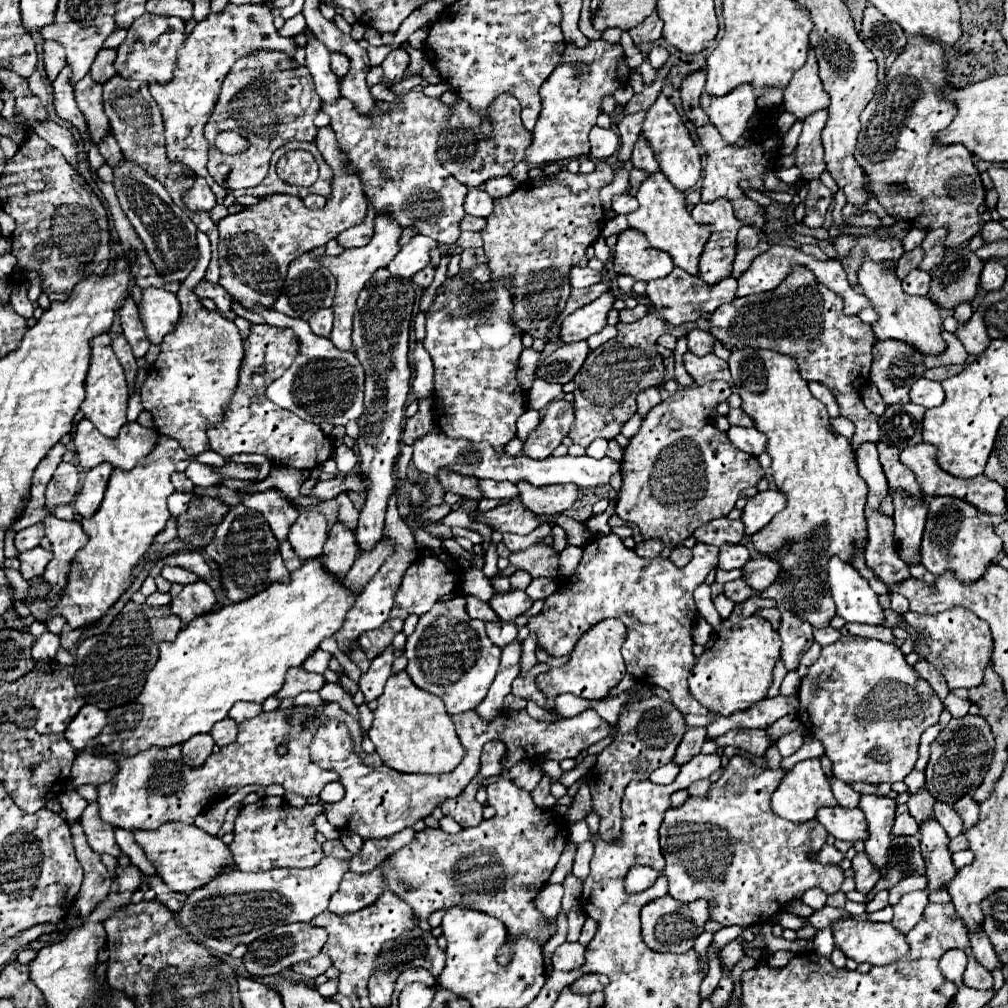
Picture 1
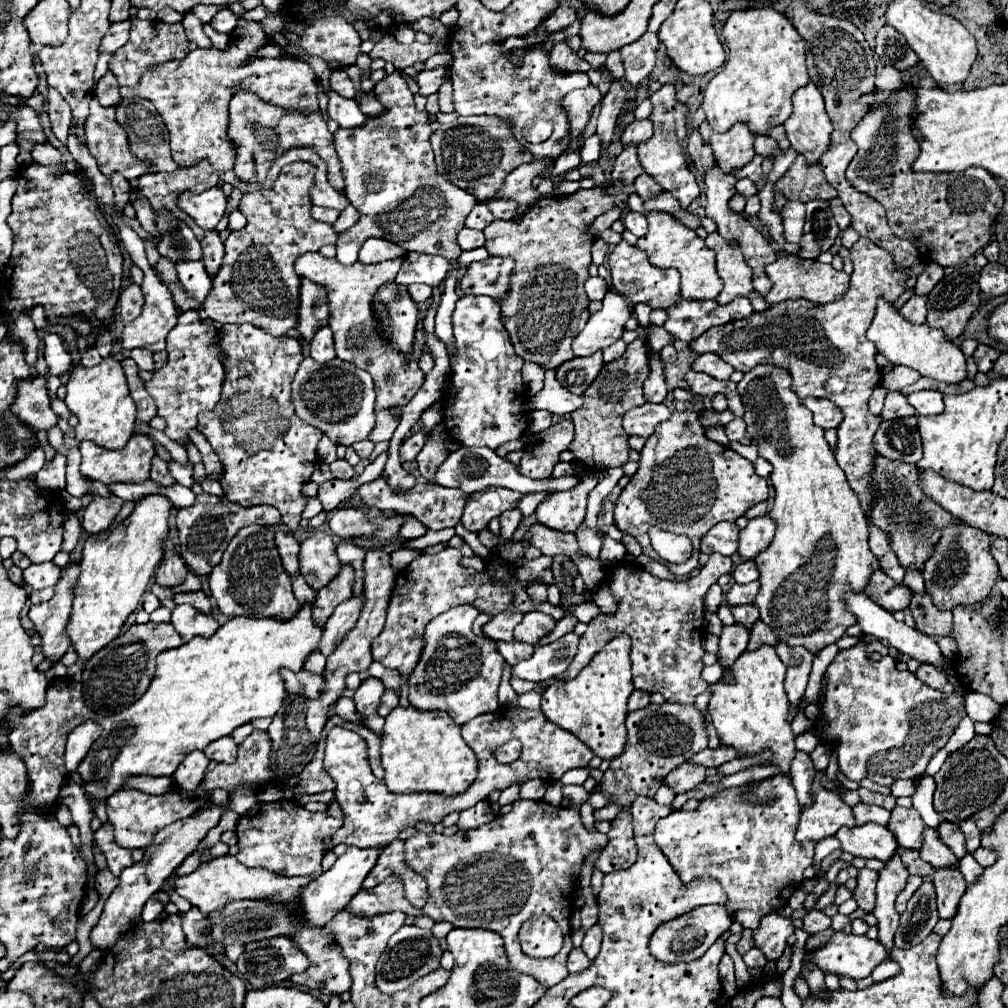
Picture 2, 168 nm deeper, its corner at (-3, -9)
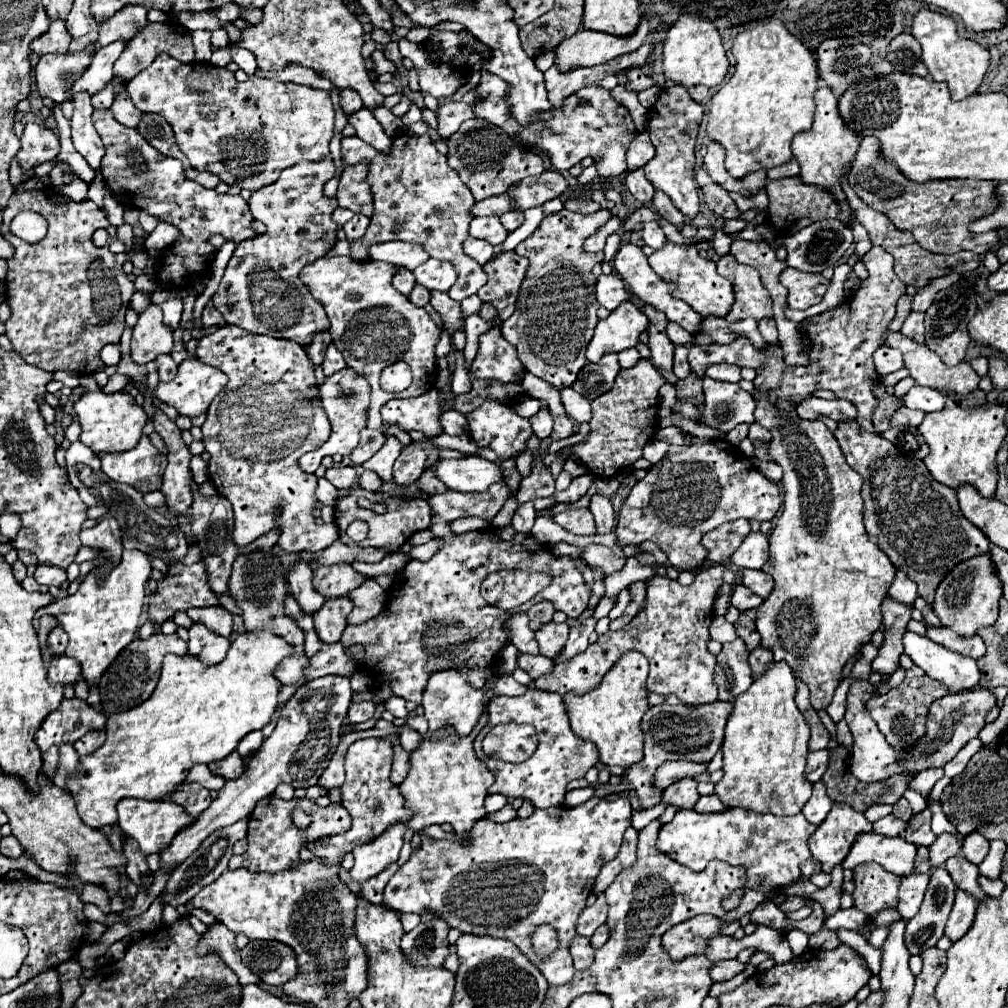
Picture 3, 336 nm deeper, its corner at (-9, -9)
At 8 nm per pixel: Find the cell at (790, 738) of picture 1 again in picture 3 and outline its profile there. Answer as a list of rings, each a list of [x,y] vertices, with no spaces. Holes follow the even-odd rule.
[[[815,781],[813,783],[813,795],[805,803],[801,813],[807,817],[807,821],[811,821],[813,825],[819,825],[825,819],[825,815],[829,813],[831,805],[833,805],[833,801],[827,797],[827,789],[825,789],[823,781]]]

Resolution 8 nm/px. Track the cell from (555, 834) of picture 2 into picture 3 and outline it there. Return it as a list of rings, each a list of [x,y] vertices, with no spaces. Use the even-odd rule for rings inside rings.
[[[591,797],[583,805],[577,807],[549,807],[535,809],[527,819],[511,819],[507,823],[495,823],[489,819],[481,819],[473,825],[467,839],[433,839],[421,835],[421,845],[413,849],[409,861],[399,867],[399,871],[389,879],[383,905],[397,913],[435,913],[445,919],[449,927],[459,929],[461,933],[473,935],[489,935],[513,941],[531,963],[535,963],[549,985],[565,985],[573,979],[575,967],[569,955],[569,945],[577,935],[575,923],[585,909],[585,899],[593,891],[595,877],[601,867],[611,861],[621,845],[625,829],[631,825],[631,803],[627,797],[617,801],[603,801],[599,797]],[[549,923],[563,937],[563,945],[550,959],[539,959],[531,949],[531,933],[535,925]]]

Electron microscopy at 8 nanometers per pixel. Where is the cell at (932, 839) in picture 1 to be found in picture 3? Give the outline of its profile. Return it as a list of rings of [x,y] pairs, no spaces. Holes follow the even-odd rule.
[[[963,889],[955,891],[955,903],[953,903],[953,911],[947,919],[947,927],[945,927],[945,935],[953,941],[959,939],[959,935],[965,935],[965,931],[969,931],[973,919],[975,919],[975,909],[977,909],[977,899],[973,895],[969,895]]]

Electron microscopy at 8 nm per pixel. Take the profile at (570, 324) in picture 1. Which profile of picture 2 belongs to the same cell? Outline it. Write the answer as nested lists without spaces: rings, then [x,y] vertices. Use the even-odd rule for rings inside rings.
[[[609,291],[603,299],[603,309],[589,317],[585,329],[573,341],[575,357],[589,357],[621,339],[629,317],[631,307],[627,299],[615,291]]]

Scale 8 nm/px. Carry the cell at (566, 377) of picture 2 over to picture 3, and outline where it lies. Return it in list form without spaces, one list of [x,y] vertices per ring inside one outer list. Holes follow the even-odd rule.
[[[609,353],[603,355],[599,363],[587,363],[579,375],[577,381],[573,383],[573,389],[577,393],[581,393],[583,397],[587,397],[589,401],[593,401],[595,397],[599,397],[601,393],[609,391],[613,387],[613,381],[619,373],[619,363],[617,363],[617,355]]]

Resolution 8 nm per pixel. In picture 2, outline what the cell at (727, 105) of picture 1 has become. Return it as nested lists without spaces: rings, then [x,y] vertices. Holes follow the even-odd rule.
[[[701,123],[699,133],[703,143],[707,143],[713,149],[713,157],[717,165],[723,169],[723,173],[741,169],[755,157],[755,135],[747,129],[745,123],[737,123],[727,133],[715,133],[707,123]]]

